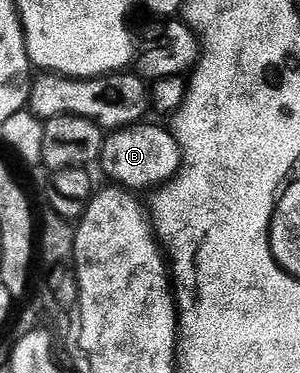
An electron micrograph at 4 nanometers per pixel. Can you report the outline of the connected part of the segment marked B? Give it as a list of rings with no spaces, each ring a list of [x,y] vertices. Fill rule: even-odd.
[[[124,126],[105,135],[102,143],[100,167],[111,178],[111,183],[131,192],[138,190],[157,191],[171,182],[182,167],[182,149],[173,133],[162,126]]]

